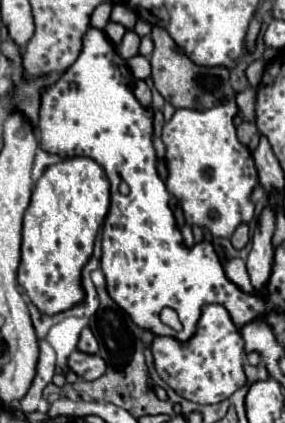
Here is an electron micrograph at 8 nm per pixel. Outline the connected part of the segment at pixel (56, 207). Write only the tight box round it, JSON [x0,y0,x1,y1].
[17,157,109,315]

